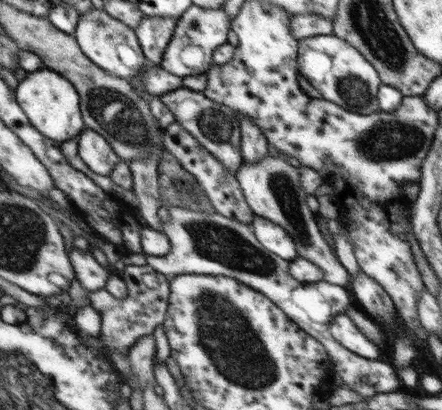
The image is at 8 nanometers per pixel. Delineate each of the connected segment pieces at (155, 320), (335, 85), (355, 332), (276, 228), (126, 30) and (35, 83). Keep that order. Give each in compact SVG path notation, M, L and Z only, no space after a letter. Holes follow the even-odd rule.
M145 264L142 266L127 265L122 276L128 294L126 298L116 298L112 296L106 289L100 289L88 293L88 298L92 306L100 313L103 325L101 326L101 336L99 337L104 344L104 352L110 358L114 351L122 353L122 356L128 354L129 348L141 337L147 334L153 334L154 328L158 324L163 324L166 318L167 306L169 303L169 278L161 272L154 270L152 266ZM141 276L145 277L148 282L146 286L140 286L142 282ZM131 280L138 282L131 282ZM130 285L130 286L127 286Z
M332 35L310 36L298 41L298 71L322 96L352 113L370 115L380 111L377 99L381 81L377 70L345 39Z
M340 312L329 326L332 336L344 347L369 360L380 360L380 349L354 324L346 312Z
M257 215L253 216L250 226L253 228L255 237L268 252L287 261L293 261L297 257L294 239L282 226Z
M92 8L87 13L80 15L80 22L78 22L77 30L73 36L77 39L82 52L94 64L105 69L110 75L131 80L139 76L139 72L147 62L142 50L140 50L141 44L138 44L134 31L125 22L118 20L117 17L110 16L110 13Z
M48 68L28 72L27 76L19 82L15 94L29 121L51 140L64 143L85 130L80 94L76 86L68 78L62 77L61 73Z

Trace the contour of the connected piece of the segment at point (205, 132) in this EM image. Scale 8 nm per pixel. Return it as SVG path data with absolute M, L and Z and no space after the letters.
M180 88L159 96L162 103L168 107L176 118L176 122L194 136L204 149L208 150L214 159L218 159L233 175L244 162L241 153L241 128L240 121L234 110L210 100L204 93Z

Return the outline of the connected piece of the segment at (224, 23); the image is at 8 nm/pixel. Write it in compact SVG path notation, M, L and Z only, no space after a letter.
M193 5L178 18L174 34L164 49L161 67L180 78L206 73L214 64L214 52L227 42L226 36L230 28L232 20L224 8L200 8Z

